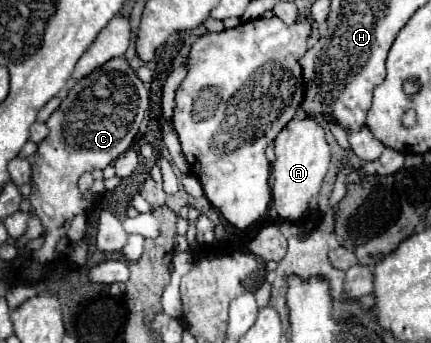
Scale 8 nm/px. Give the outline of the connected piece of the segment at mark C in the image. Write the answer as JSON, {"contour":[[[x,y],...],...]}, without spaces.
{"contour":[[[116,57],[90,75],[78,79],[62,99],[60,107],[48,117],[46,125],[50,133],[42,145],[38,145],[36,171],[32,171],[30,193],[30,203],[46,227],[44,245],[38,251],[32,251],[36,261],[50,263],[56,257],[56,243],[66,235],[74,215],[90,211],[92,203],[86,201],[78,191],[78,177],[84,171],[106,167],[116,157],[126,153],[138,133],[146,109],[146,87],[140,79],[136,79],[126,59]]]}

